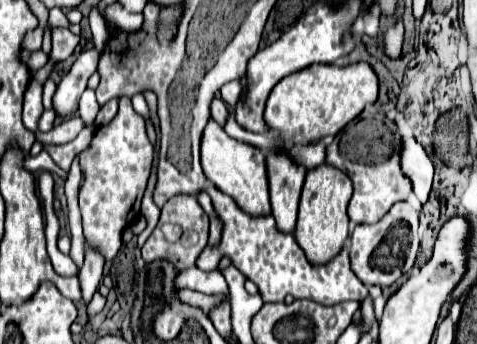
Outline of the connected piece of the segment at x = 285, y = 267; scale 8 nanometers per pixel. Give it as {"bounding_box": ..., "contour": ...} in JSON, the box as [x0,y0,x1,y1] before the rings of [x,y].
{"bounding_box":[197,182,369,306],"contour":[[[211,182],[207,184],[207,194],[213,200],[215,212],[223,220],[223,238],[219,248],[205,248],[203,254],[197,260],[197,268],[201,270],[215,270],[219,266],[221,256],[229,256],[231,262],[257,284],[261,298],[265,302],[283,302],[287,294],[293,298],[307,298],[313,302],[319,302],[323,306],[335,306],[347,300],[365,300],[369,296],[367,286],[351,272],[349,251],[346,247],[339,253],[335,260],[331,260],[325,266],[311,266],[295,242],[293,236],[281,236],[275,228],[275,220],[271,214],[267,216],[247,216],[247,212],[241,212],[241,208],[227,196],[225,192],[219,192]]]}

